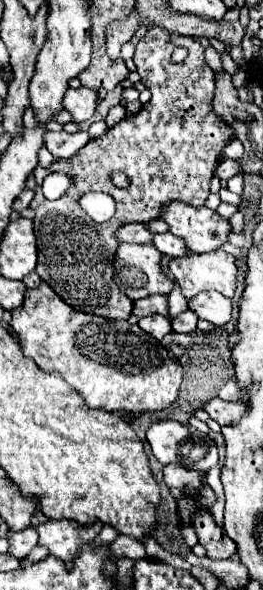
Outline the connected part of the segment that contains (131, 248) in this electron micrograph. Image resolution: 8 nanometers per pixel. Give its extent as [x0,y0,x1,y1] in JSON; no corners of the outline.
[113,243,173,301]

